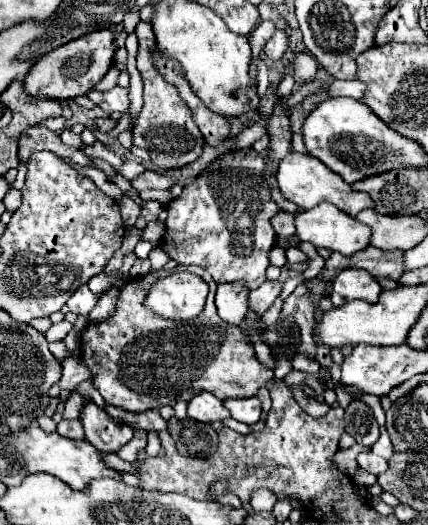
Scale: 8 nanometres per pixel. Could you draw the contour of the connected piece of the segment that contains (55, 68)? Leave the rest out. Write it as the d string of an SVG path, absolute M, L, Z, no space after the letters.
M98 30L94 34L86 34L76 38L48 54L44 54L26 74L24 88L30 98L42 100L74 100L92 90L94 84L102 80L102 76L112 66L114 58L114 34L110 30Z

